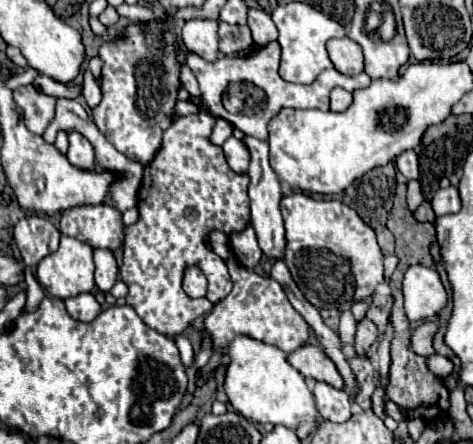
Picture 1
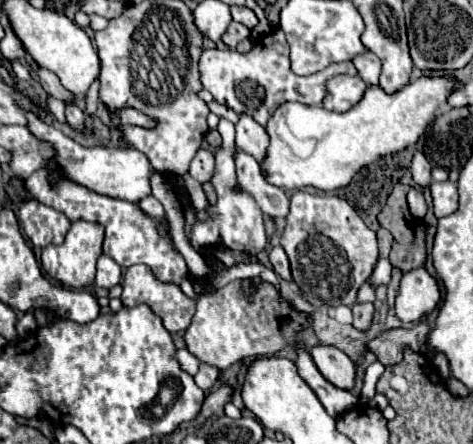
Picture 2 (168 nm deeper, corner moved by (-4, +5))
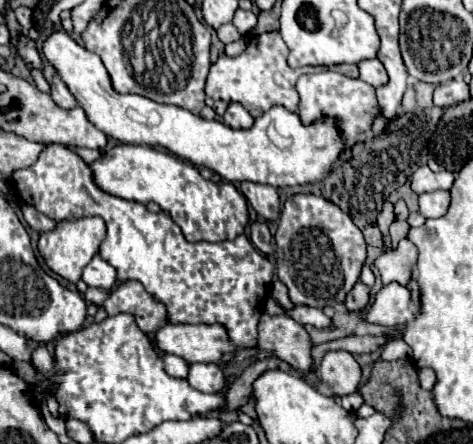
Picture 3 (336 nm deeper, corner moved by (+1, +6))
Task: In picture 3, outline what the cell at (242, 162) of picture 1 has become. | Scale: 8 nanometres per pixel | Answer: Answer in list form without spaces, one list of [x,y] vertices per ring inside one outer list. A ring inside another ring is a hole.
[[[242,182],[240,192],[246,196],[246,200],[258,212],[258,216],[262,216],[266,220],[278,220],[280,218],[280,198],[272,186]]]

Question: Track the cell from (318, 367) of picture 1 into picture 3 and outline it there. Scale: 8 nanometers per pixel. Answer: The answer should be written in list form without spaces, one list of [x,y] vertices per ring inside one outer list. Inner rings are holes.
[[[328,352],[322,358],[316,376],[320,384],[328,386],[336,396],[346,396],[358,390],[362,370],[350,352]]]

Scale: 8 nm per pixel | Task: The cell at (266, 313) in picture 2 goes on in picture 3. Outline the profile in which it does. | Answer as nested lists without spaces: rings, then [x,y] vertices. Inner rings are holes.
[[[164,324],[154,334],[154,344],[160,352],[176,354],[188,364],[216,364],[222,354],[236,350],[220,324]]]

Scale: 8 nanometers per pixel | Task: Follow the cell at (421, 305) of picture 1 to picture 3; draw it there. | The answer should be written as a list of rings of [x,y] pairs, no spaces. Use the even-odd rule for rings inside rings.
[[[396,282],[386,284],[378,290],[374,304],[370,306],[368,314],[364,316],[364,322],[388,326],[388,328],[404,326],[414,318],[414,314],[408,310],[408,302],[410,302],[408,288],[404,288]]]

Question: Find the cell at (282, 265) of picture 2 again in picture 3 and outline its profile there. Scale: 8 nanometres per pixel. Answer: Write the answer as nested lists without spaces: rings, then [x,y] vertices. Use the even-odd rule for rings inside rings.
[[[252,222],[250,224],[250,240],[260,252],[264,252],[264,254],[272,252],[272,246],[270,246],[272,236],[270,236],[270,230],[264,222]]]

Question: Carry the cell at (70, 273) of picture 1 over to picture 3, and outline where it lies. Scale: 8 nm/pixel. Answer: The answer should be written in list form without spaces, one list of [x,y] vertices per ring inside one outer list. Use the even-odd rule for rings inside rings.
[[[86,216],[78,220],[60,220],[56,228],[42,232],[38,240],[38,252],[48,264],[50,270],[54,270],[58,276],[62,276],[68,282],[78,282],[82,276],[84,266],[92,260],[94,254],[98,254],[100,242],[106,236],[106,224],[100,216]]]

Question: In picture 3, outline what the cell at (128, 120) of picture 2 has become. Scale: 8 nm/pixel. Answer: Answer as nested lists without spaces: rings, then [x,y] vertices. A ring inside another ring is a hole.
[[[54,30],[46,36],[44,56],[54,64],[76,102],[84,108],[88,122],[104,134],[122,144],[164,148],[194,166],[218,172],[226,182],[250,180],[274,188],[320,182],[328,176],[328,168],[338,162],[344,148],[334,118],[320,118],[304,126],[300,116],[284,106],[270,108],[248,130],[234,130],[220,120],[204,120],[180,106],[156,104],[140,94],[118,94],[100,56],[76,44],[64,30]]]

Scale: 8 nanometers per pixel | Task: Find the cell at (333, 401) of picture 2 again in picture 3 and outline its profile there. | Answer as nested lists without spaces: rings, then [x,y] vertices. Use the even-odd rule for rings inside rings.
[[[262,314],[258,322],[258,348],[274,352],[280,360],[300,370],[306,380],[314,380],[310,336],[302,324],[288,314]]]

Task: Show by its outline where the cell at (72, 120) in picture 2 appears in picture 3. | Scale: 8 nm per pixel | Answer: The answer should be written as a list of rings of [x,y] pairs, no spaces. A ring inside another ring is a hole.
[[[54,74],[54,78],[52,78],[52,84],[50,84],[50,94],[52,94],[54,102],[56,102],[58,106],[62,106],[62,108],[74,108],[74,106],[78,104],[78,102],[74,100],[74,96],[70,94],[68,86],[60,80],[60,76],[58,76],[58,74]]]

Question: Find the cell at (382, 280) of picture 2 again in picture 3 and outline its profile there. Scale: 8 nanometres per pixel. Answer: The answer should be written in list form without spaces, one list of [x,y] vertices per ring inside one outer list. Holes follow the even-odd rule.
[[[407,238],[400,241],[396,250],[388,250],[376,258],[376,266],[380,270],[382,282],[398,282],[408,286],[412,276],[412,266],[418,258],[418,250]]]

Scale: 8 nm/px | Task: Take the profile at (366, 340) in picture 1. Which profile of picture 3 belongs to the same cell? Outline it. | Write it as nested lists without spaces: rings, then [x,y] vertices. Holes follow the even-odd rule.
[[[358,280],[358,282],[354,284],[354,288],[348,292],[348,298],[346,298],[344,304],[346,304],[346,308],[352,310],[352,312],[360,312],[360,310],[366,308],[368,298],[370,298],[370,288]]]

